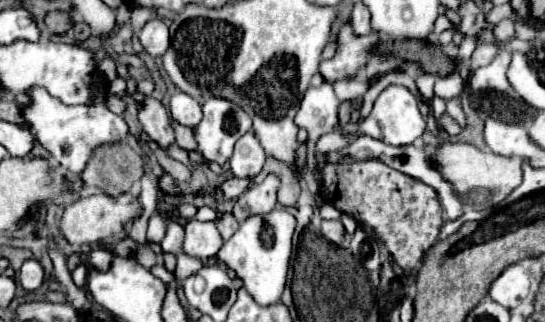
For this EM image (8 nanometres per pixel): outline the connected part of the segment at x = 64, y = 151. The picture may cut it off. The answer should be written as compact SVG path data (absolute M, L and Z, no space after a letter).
M31 89L31 97L33 103L23 111L23 117L29 121L31 131L35 135L35 139L53 155L53 159L65 167L67 171L71 171L71 175L79 175L91 153L107 143L123 143L127 139L127 123L123 121L123 117L111 113L105 103L95 103L95 105L65 105L63 101L51 97L45 89Z

